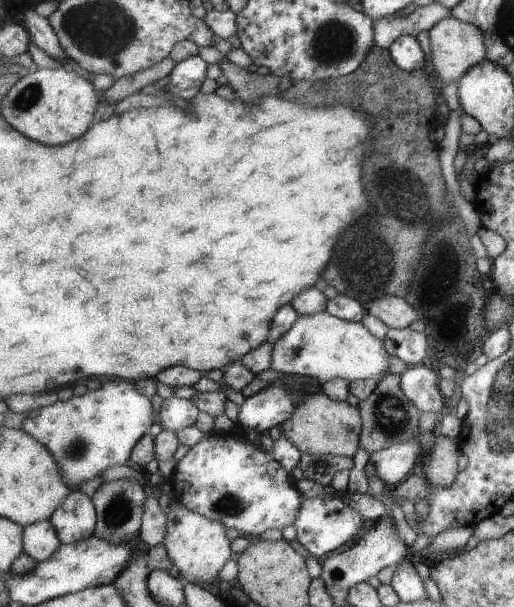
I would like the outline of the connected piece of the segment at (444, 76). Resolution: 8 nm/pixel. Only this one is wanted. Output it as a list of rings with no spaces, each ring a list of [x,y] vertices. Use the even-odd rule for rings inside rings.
[[[449,16],[437,22],[428,34],[431,44],[432,64],[444,84],[449,82],[458,84],[460,78],[473,65],[488,58],[484,32],[474,24],[469,24]]]

